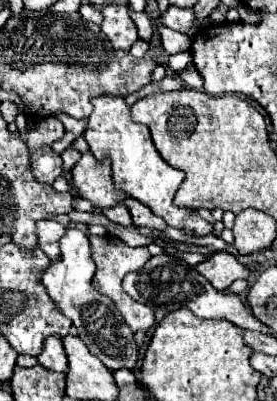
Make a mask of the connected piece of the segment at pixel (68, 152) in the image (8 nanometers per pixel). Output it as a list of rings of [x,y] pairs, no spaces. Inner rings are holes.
[[[67,147],[63,153],[61,153],[61,159],[63,159],[63,171],[71,171],[73,169],[73,165],[81,159],[81,153],[79,151],[75,151],[73,147]]]

